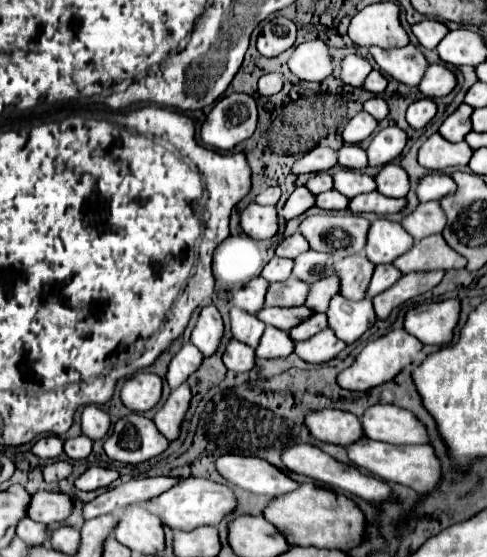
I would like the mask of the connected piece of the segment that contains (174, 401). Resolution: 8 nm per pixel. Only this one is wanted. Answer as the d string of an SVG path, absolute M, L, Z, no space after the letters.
M183 382L177 390L171 390L167 402L161 406L161 410L155 414L153 422L157 426L157 430L167 438L167 440L175 440L179 434L179 426L181 420L189 408L189 400L191 400L191 390L189 386Z

